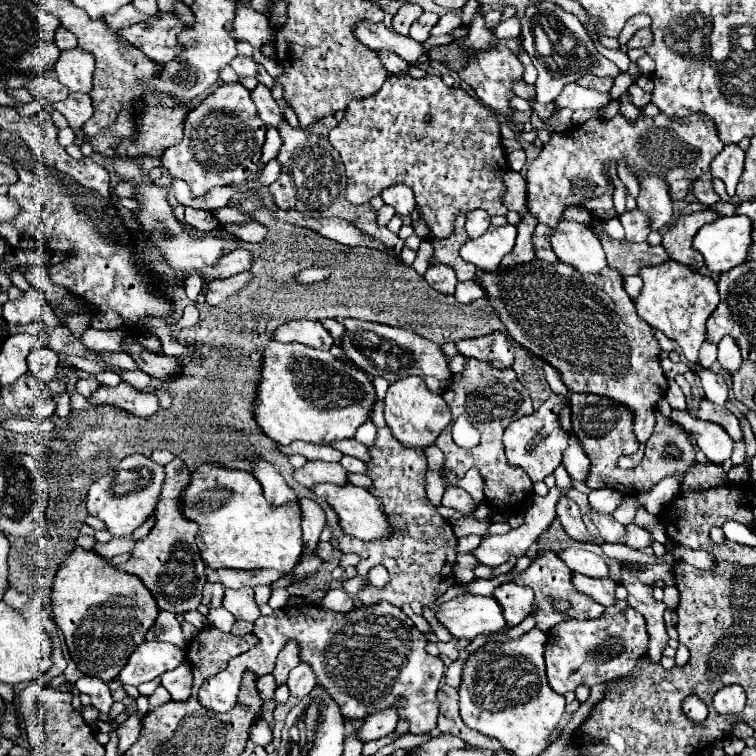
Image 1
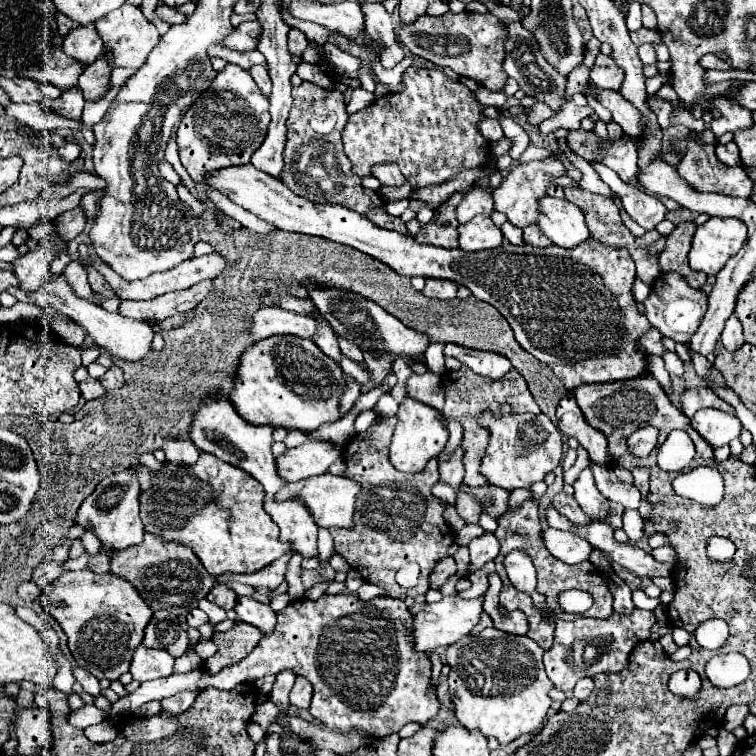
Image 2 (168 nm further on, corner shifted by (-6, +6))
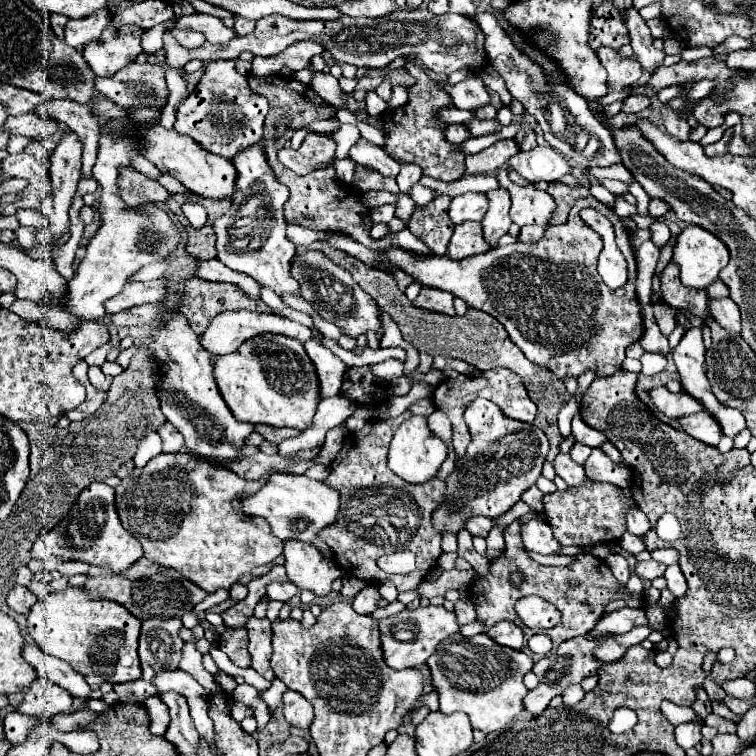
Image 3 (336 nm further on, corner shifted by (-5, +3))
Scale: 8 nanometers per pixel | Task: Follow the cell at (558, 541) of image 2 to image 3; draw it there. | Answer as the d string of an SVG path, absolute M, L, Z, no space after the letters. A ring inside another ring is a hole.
M529 517L529 521L521 523L521 539L527 551L537 551L541 555L551 555L559 551L559 543L553 537L549 525L541 521L541 517Z

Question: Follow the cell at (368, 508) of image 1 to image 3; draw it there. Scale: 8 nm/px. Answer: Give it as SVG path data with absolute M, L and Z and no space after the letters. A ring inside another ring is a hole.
M273 473L273 477L269 477L257 493L241 495L233 499L231 505L233 509L245 513L247 517L263 517L271 525L275 537L279 537L281 541L293 539L293 541L311 543L323 527L335 523L339 511L339 493L305 475Z

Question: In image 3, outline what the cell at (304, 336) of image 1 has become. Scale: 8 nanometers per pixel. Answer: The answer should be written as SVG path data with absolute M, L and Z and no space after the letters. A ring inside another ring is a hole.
M235 309L235 311L223 311L217 317L213 317L213 321L209 321L205 333L201 335L201 345L203 345L203 349L207 349L213 355L227 355L227 353L233 353L241 345L241 341L247 341L249 337L255 337L255 335L261 335L261 333L281 333L281 335L293 337L301 343L305 343L313 337L311 329L307 329L307 327L303 327L303 325L291 321L291 319L285 319L285 317L279 317L279 315Z

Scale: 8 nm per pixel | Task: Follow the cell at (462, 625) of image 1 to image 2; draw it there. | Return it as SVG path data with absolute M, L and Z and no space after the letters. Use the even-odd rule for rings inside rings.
M456 594L456 596L446 596L446 598L442 598L440 602L428 604L422 612L418 612L418 614L414 616L414 630L412 630L412 634L414 634L416 650L430 654L432 650L436 650L436 648L440 648L440 646L452 646L452 644L458 642L462 636L470 634L470 630L480 622L480 616L482 616L482 612L484 612L482 602L484 602L484 596L466 600L466 598L460 598L460 596Z

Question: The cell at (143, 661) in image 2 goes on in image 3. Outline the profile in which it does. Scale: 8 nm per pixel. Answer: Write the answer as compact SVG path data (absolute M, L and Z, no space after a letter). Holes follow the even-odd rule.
M175 669L175 671L161 671L155 679L153 685L159 689L159 693L171 689L179 695L183 695L189 703L191 709L191 717L195 721L195 727L199 729L199 733L207 739L209 747L213 747L213 721L207 715L207 693L205 689L185 671Z

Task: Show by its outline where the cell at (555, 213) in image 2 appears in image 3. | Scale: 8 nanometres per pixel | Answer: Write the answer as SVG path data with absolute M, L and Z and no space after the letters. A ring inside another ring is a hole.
M507 169L497 171L497 181L503 189L509 191L511 195L511 221L517 223L519 227L523 225L541 225L543 229L549 227L551 213L555 209L555 201L551 199L549 193L537 189L535 185L515 185L509 179Z

